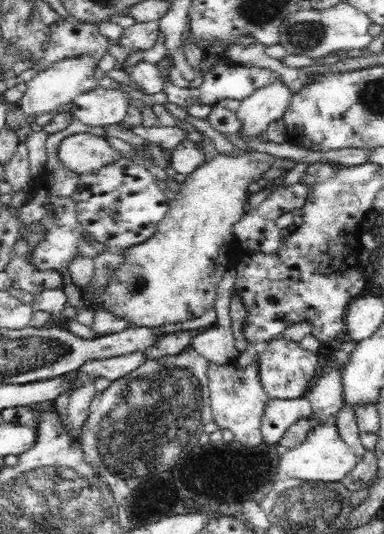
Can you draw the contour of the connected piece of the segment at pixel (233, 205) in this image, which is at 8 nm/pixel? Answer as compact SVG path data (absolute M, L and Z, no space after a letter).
M250 149L237 157L217 153L211 161L206 161L193 171L193 174L189 174L186 181L180 185L181 190L177 193L177 197L168 201L169 211L157 223L157 231L147 241L123 249L124 263L111 274L109 283L99 299L85 301L87 309L94 311L102 307L117 317L129 321L132 326L157 328L160 325L201 317L213 309L217 285L223 274L232 267L229 249L236 242L232 229L246 213L248 186L262 179L263 173L273 166L276 159L269 153Z

